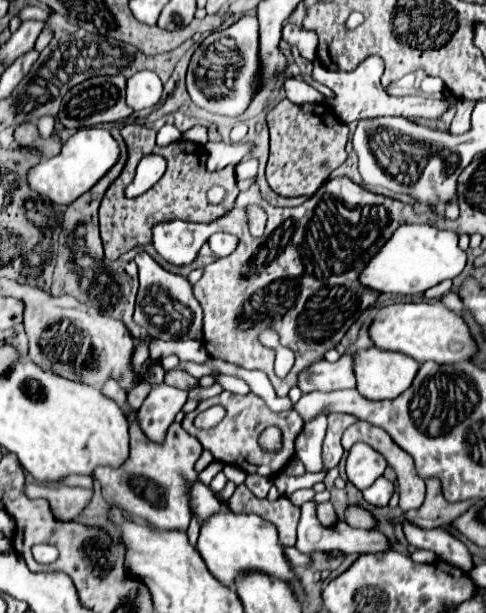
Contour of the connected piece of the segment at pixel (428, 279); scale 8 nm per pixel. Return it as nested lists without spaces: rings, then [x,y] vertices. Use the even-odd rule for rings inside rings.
[[[404,224],[384,244],[360,274],[360,282],[376,292],[418,294],[446,278],[456,278],[466,266],[466,252],[458,248],[458,236],[428,224]]]

